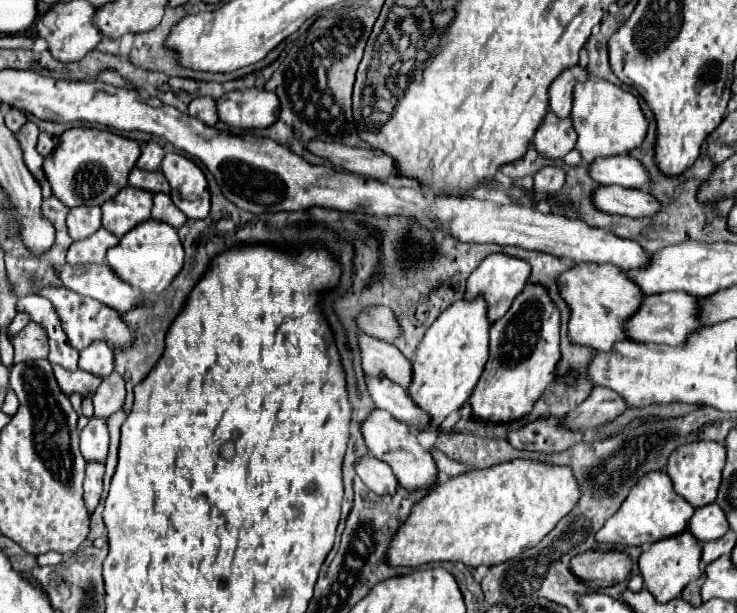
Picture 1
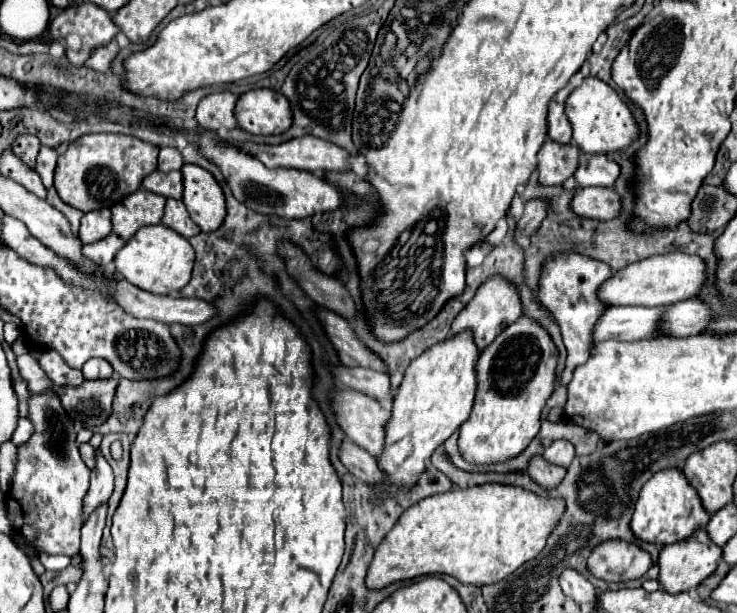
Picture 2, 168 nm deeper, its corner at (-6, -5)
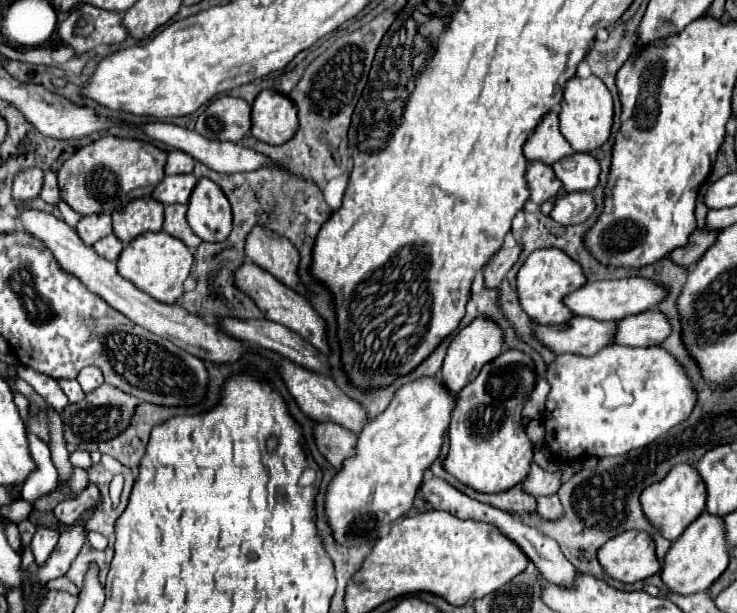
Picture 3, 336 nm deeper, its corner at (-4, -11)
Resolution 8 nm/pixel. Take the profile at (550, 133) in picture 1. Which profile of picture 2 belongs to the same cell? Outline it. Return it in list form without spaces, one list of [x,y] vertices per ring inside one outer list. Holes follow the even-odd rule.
[[[548,139],[538,151],[538,169],[542,185],[562,185],[578,167],[580,149],[572,143],[560,145]]]

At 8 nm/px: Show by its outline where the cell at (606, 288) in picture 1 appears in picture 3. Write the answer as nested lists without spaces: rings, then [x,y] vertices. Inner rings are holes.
[[[536,249],[534,253],[528,255],[528,259],[524,261],[524,265],[520,267],[520,271],[516,275],[516,293],[518,293],[522,309],[526,311],[526,315],[532,321],[558,325],[558,323],[564,323],[564,319],[572,317],[568,307],[564,307],[562,297],[580,289],[584,283],[586,283],[586,279],[584,279],[584,273],[580,271],[580,265],[576,261],[568,259],[568,255],[564,255],[564,251]]]

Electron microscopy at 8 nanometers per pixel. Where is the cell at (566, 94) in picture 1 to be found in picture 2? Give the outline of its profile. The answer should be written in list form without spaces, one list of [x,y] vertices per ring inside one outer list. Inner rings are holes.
[[[564,87],[560,89],[552,101],[550,101],[550,111],[548,111],[548,137],[558,141],[558,143],[570,143],[572,141],[572,127],[564,111],[564,103],[570,95],[570,89]]]

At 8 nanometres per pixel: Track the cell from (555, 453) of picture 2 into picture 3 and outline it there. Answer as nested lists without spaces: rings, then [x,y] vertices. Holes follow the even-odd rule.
[[[532,469],[530,475],[522,481],[522,491],[532,495],[532,497],[546,497],[546,495],[554,495],[560,487],[560,471],[558,473],[550,473],[544,469]]]

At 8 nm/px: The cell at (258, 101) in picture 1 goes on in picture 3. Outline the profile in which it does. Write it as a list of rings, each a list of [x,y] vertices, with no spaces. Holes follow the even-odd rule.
[[[274,89],[262,91],[252,105],[252,135],[270,145],[282,145],[298,129],[298,107]]]

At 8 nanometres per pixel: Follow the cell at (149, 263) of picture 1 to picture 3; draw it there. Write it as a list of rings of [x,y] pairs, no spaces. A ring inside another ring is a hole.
[[[164,231],[138,235],[122,249],[118,257],[120,275],[132,281],[138,289],[152,295],[160,303],[176,303],[176,299],[184,293],[182,283],[186,281],[190,267],[192,267],[192,253],[188,251],[188,247],[180,239]]]

